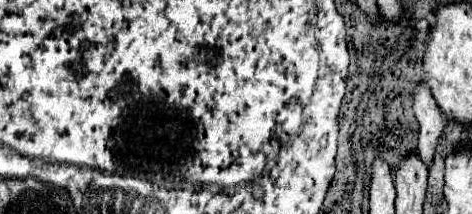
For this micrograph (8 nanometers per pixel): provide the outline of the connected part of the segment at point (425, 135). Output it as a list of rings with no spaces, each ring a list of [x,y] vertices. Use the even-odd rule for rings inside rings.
[[[416,83],[412,109],[414,109],[414,117],[420,123],[420,137],[418,137],[420,151],[418,153],[420,153],[420,159],[426,165],[430,165],[438,137],[444,129],[444,117],[432,97],[432,91],[426,87],[426,83]]]

